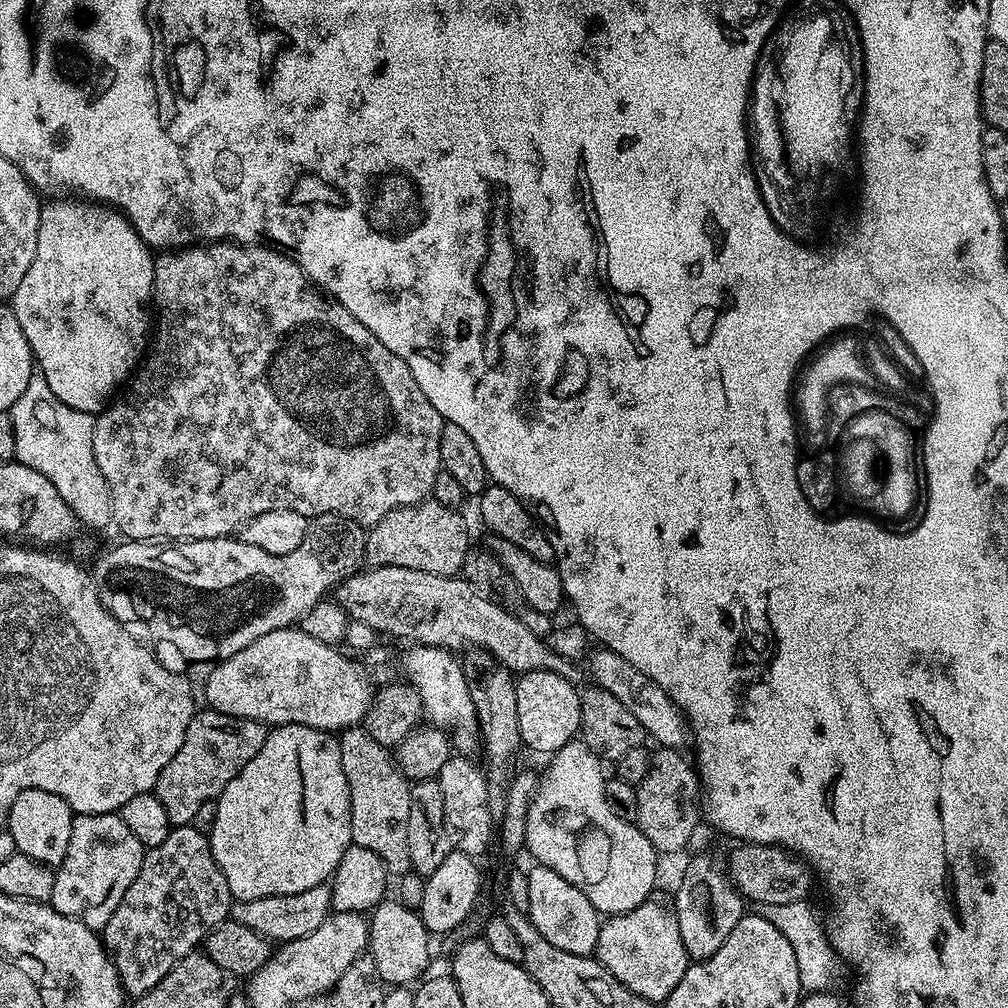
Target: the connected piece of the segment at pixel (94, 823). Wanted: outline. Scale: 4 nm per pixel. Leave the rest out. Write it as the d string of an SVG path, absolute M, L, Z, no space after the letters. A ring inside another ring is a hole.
M117 813L77 815L72 822L66 858L62 858L55 869L52 909L82 922L87 928L104 929L106 922L110 922L110 914L118 910L122 894L126 894L130 882L138 878L145 851L144 844L134 838L134 833Z

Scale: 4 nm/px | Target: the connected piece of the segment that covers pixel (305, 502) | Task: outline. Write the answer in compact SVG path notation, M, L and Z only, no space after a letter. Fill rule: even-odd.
M205 242L199 246L161 251L155 257L155 261L154 335L151 337L150 347L147 349L142 363L131 377L130 383L105 407L103 412L95 417L92 425L94 462L108 487L110 506L112 507L112 524L124 535L121 537L132 542L179 542L181 540L201 540L202 538L222 538L239 533L245 524L258 518L258 514L270 514L272 510L294 510L309 518L322 514L334 514L352 520L361 526L371 526L377 524L383 516L390 514L395 508L420 504L423 500L431 497L434 478L438 478L438 474L442 470L440 467L440 443L446 422L438 414L438 410L434 410L434 406L430 406L430 398L426 398L426 394L422 394L422 386L418 386L418 382L414 382L414 374L410 374L410 366L406 366L406 362L402 362L402 358L398 354L386 350L386 346L382 346L382 342L378 342L378 338L374 338L374 334L370 334L370 330L366 330L366 326L362 326L362 322L358 322L354 318L354 314L350 314L350 310L337 304L323 291L317 290L307 274L296 265L291 256L275 247L261 246L260 244Z

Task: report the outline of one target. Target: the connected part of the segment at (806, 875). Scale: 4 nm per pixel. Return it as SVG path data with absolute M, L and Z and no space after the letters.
M750 844L736 846L726 859L726 875L745 901L759 906L764 903L790 903L803 900L814 884L814 873L797 853L777 844Z

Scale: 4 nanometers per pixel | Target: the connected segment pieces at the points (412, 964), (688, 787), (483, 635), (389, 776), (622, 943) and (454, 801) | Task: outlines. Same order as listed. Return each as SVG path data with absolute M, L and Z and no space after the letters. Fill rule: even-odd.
M399 899L381 900L368 916L368 952L374 958L374 966L378 966L378 974L385 985L412 986L429 971L428 959L432 952L428 949L428 940L430 934L419 911L408 908Z
M657 747L651 753L651 764L640 784L635 785L638 810L636 827L650 838L657 853L680 852L692 840L698 820L698 773L691 763L684 761L684 752L674 748Z
M406 566L365 567L357 570L353 576L347 576L344 581L336 585L334 599L346 610L352 620L364 622L372 627L377 634L384 632L388 636L401 636L404 640L412 640L416 644L429 644L435 648L447 648L453 654L463 653L469 649L483 649L513 674L523 674L534 670L550 670L560 674L562 678L575 681L577 665L571 660L562 658L547 642L521 622L515 611L505 605L495 604L492 600L482 598L468 585L468 581L459 575L439 576L430 574L426 570L407 568Z
M362 726L346 728L339 733L342 750L342 771L346 774L346 786L350 786L350 826L352 827L352 843L366 846L366 850L374 850L378 858L382 858L384 869L393 877L399 878L412 871L410 862L410 838L406 838L406 830L410 822L410 782L401 774L396 765L393 753L384 748Z
M653 891L642 906L634 906L626 914L607 917L601 923L594 953L595 959L622 986L653 1002L663 1002L672 993L674 986L682 982L690 963L686 946L682 946L682 934L678 934L675 899L660 891Z
M453 754L448 757L446 766L442 766L440 789L442 790L442 810L446 834L450 838L455 851L473 858L488 848L488 843L494 840L494 821L488 809L488 782L485 773L467 755Z

